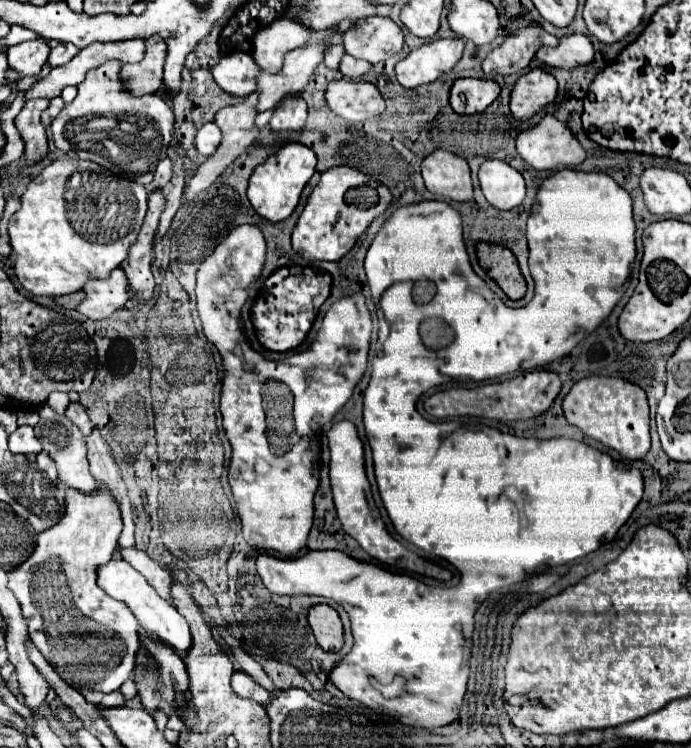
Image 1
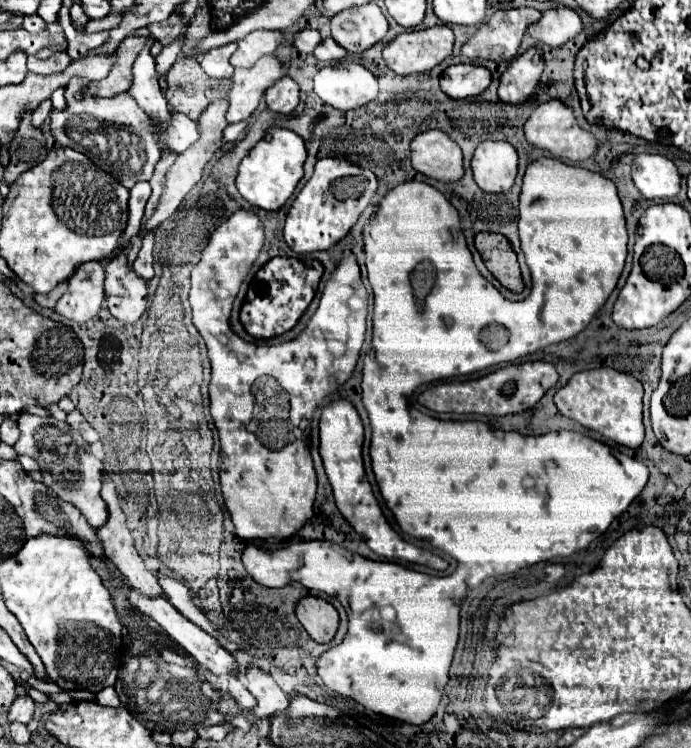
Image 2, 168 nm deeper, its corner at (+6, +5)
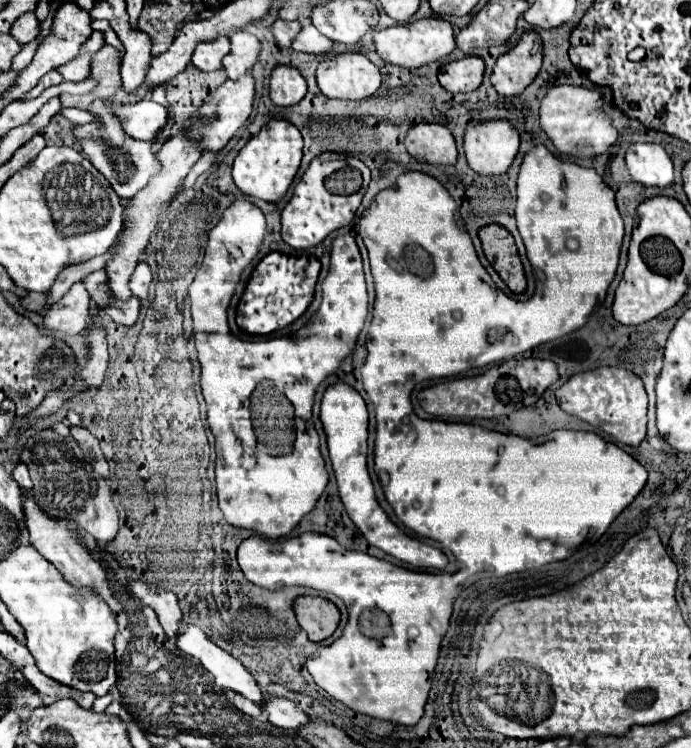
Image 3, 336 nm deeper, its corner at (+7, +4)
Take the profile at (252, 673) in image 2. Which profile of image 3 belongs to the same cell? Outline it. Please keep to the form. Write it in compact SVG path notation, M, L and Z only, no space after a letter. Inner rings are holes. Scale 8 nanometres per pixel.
M269 697L263 709L267 711L267 719L271 725L287 731L299 729L301 725L309 723L309 717L293 701L285 697Z

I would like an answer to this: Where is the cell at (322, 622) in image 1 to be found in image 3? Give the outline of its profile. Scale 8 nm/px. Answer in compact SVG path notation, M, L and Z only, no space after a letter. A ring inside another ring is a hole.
M297 597L293 609L311 641L323 641L337 629L339 609L325 597Z

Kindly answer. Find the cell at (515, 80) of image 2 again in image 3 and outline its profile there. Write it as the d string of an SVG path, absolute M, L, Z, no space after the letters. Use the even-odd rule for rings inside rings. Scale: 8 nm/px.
M537 31L523 33L517 45L499 55L493 67L491 83L497 89L497 93L505 97L521 95L541 69L541 57L543 57L541 53L543 53L543 41L539 33Z

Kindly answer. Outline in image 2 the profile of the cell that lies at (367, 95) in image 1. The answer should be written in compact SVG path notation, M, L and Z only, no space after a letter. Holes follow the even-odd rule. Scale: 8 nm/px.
M362 64L326 66L314 76L314 92L338 110L354 110L376 98L378 84Z

